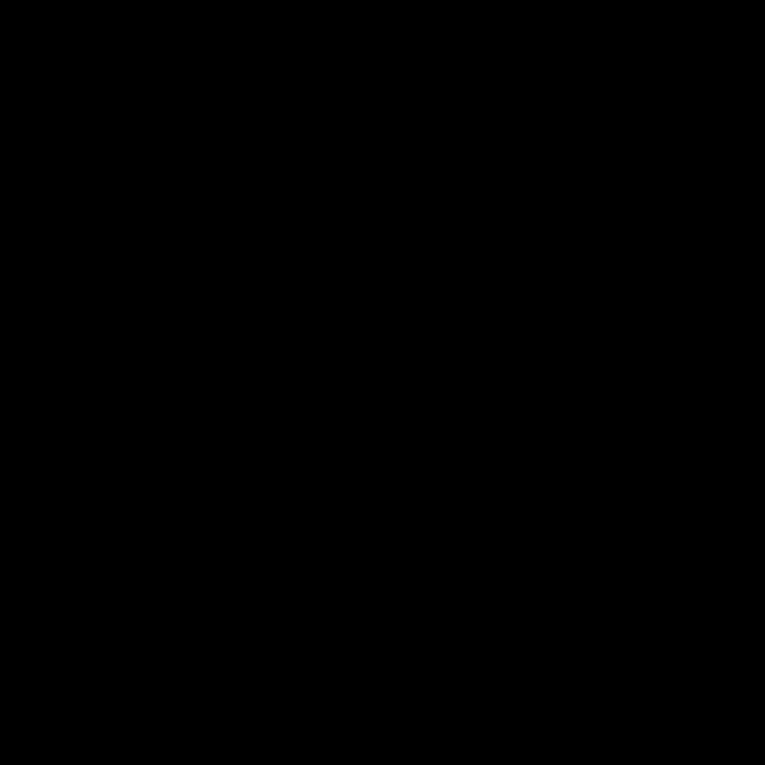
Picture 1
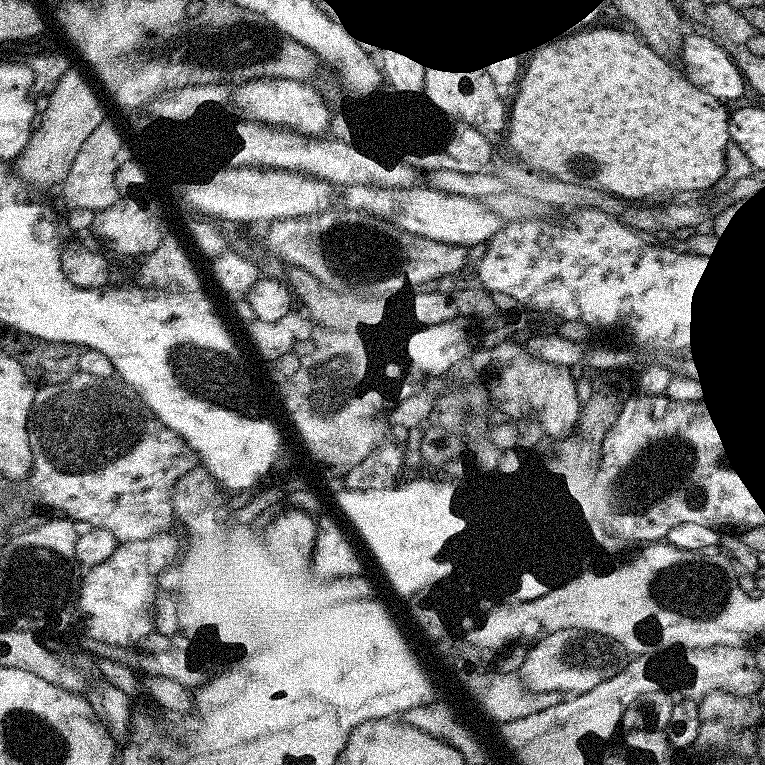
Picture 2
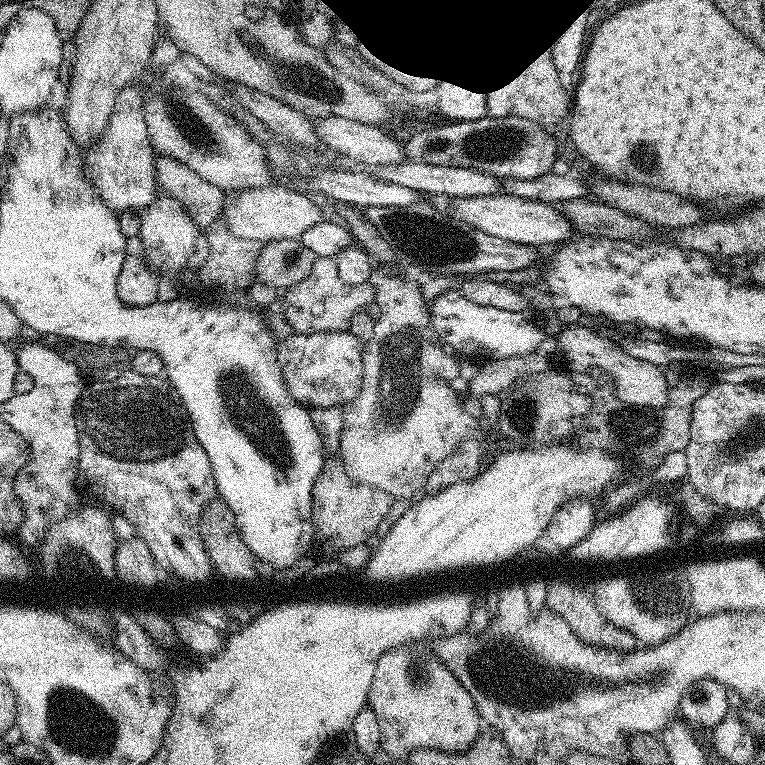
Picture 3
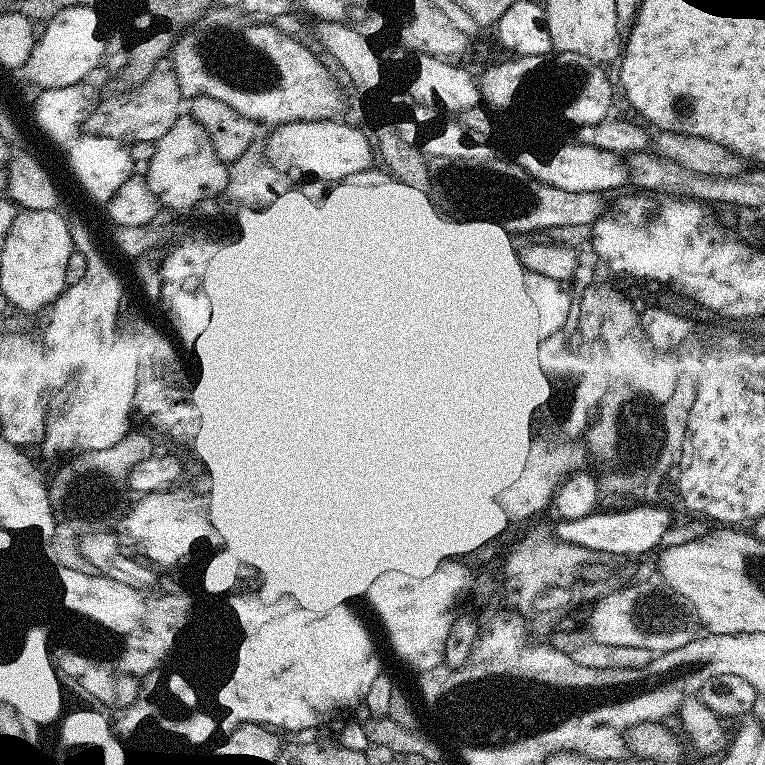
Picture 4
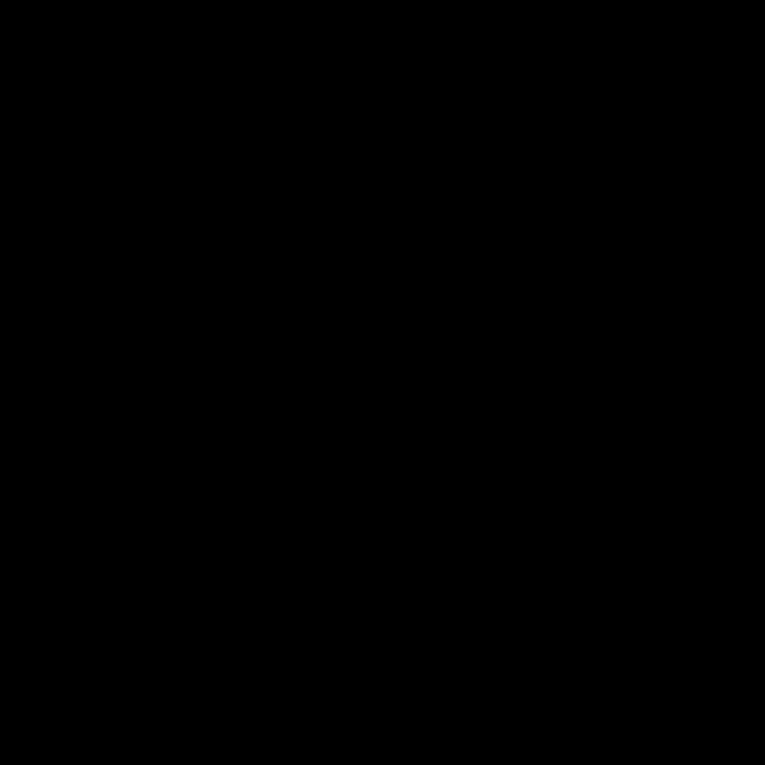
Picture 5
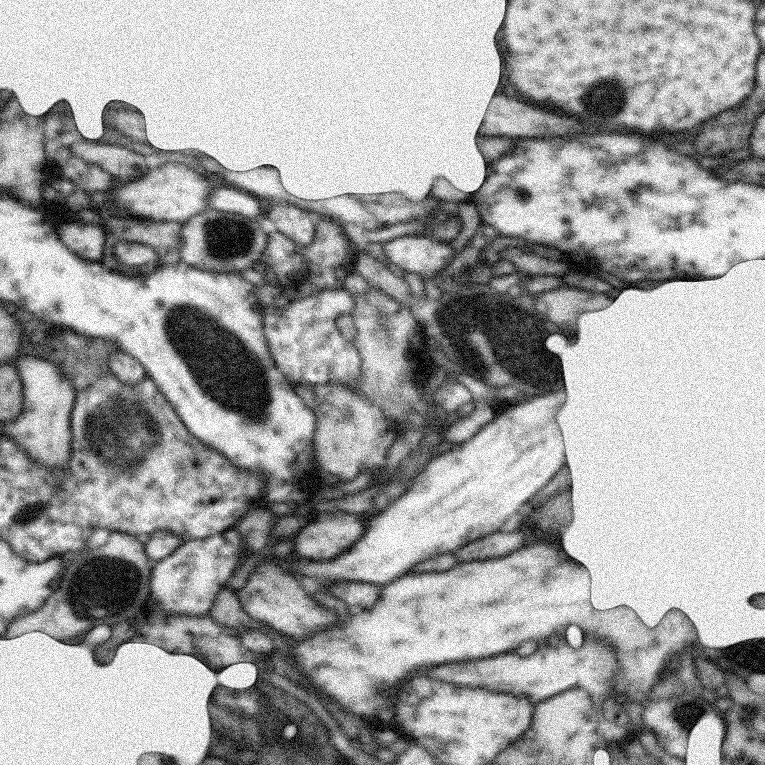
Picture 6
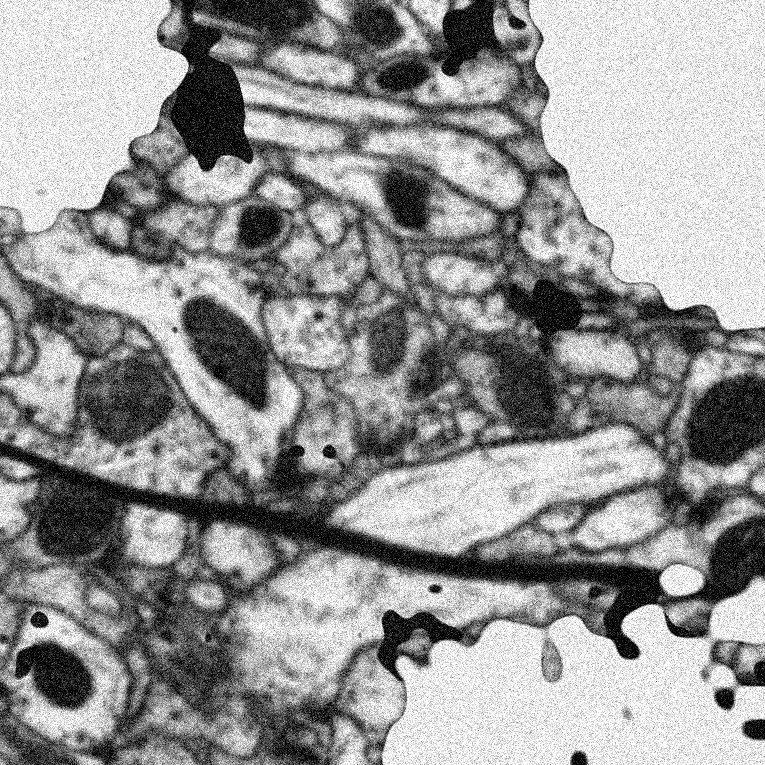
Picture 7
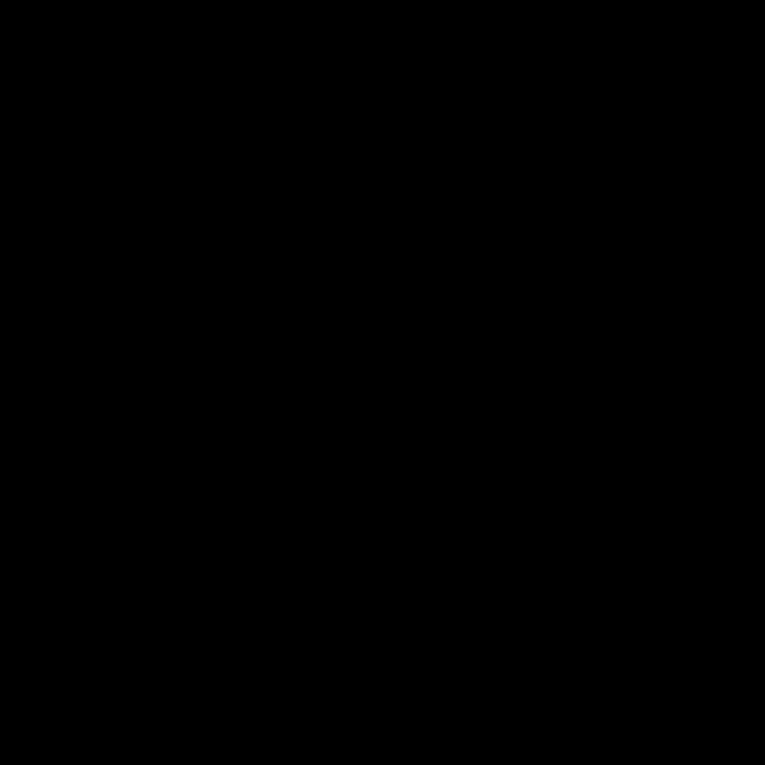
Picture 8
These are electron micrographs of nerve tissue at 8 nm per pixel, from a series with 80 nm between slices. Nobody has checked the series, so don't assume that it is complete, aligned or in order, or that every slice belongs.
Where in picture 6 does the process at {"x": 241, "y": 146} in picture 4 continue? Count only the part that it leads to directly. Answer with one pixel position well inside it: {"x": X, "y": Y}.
{"x": 127, "y": 164}

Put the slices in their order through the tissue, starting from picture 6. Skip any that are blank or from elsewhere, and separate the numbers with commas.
6, 7, 2, 3, 4

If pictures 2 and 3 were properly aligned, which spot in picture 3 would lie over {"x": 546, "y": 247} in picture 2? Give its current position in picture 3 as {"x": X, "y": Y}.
{"x": 606, "y": 260}

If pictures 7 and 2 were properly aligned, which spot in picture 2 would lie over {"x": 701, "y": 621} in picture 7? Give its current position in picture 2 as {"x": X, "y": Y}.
{"x": 649, "y": 691}

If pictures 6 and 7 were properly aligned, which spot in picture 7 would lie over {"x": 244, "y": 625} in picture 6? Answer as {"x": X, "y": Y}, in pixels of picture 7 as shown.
{"x": 207, "y": 576}

